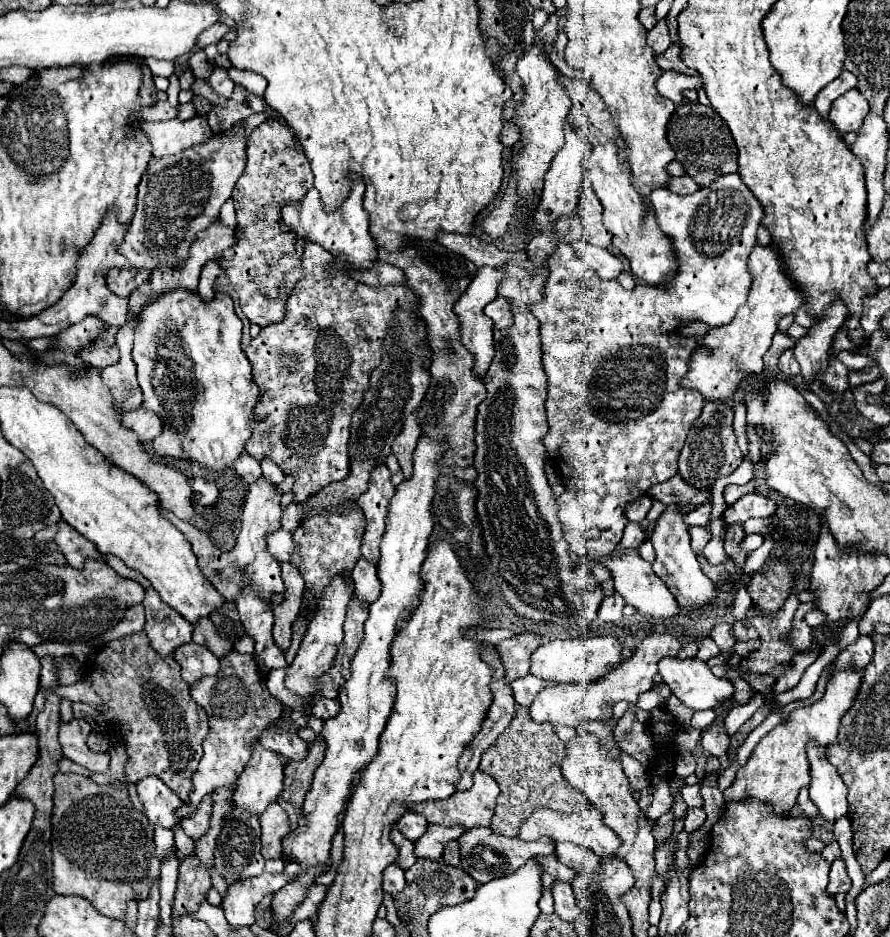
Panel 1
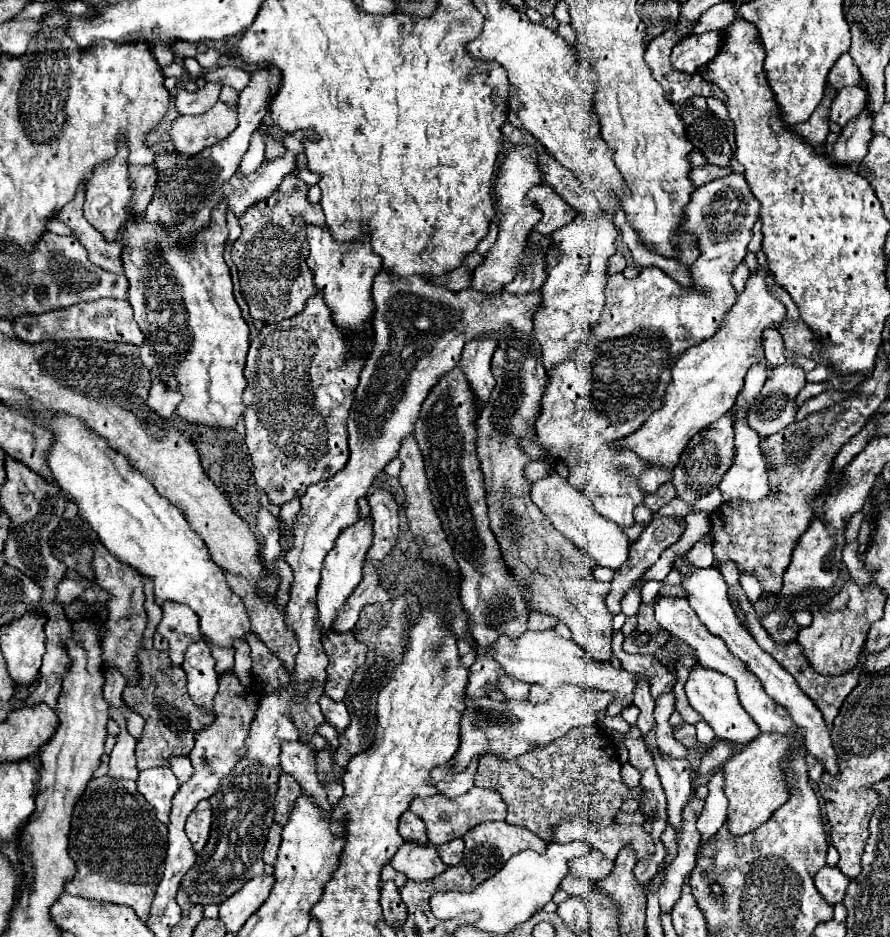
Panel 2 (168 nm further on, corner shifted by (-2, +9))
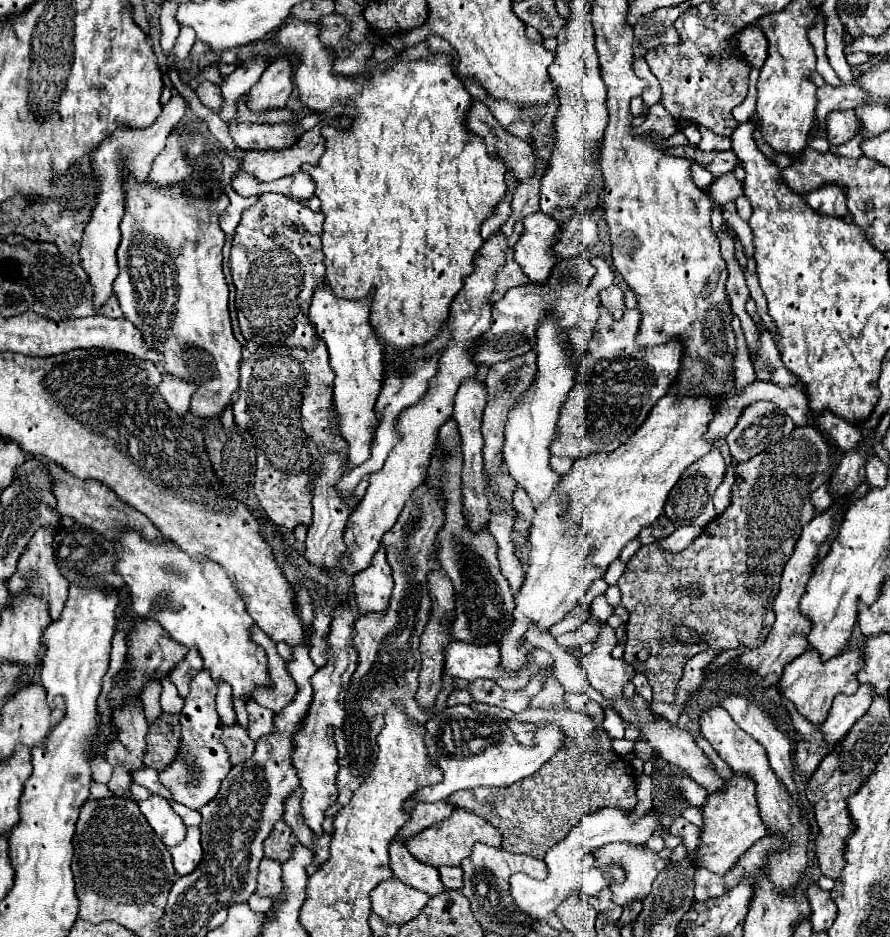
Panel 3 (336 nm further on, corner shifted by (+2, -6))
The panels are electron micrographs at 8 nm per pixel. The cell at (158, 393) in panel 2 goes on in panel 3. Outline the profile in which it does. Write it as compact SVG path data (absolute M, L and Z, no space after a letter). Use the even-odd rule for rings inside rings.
M168 373L162 377L162 383L158 385L158 389L168 401L170 409L178 415L184 415L190 409L192 391L196 391L192 383L184 383L184 379L176 379L174 375L168 375Z

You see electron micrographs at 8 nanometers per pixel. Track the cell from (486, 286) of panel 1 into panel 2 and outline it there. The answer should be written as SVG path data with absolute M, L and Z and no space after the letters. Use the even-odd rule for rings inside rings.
M482 334L482 336L466 342L464 352L462 352L460 368L466 374L470 386L474 390L478 402L480 402L480 408L486 404L490 390L494 388L494 376L490 372L490 360L492 360L496 346L498 346L498 342L492 338L492 334Z

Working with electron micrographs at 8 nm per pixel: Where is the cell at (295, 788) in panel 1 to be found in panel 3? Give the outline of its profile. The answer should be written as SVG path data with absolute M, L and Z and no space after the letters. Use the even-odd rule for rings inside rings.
M278 821L274 825L274 831L264 841L264 857L284 863L288 859L294 843L296 843L296 835L292 833L292 829L288 829L288 825Z

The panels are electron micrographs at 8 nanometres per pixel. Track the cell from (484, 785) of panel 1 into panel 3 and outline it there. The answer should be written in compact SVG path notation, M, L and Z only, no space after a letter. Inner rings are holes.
M454 809L452 815L440 823L434 823L432 827L424 829L416 837L408 839L408 851L414 859L420 863L432 865L432 867L442 867L442 865L460 865L462 859L466 859L472 851L474 843L486 843L490 847L500 847L500 833L486 823L482 817L470 813L470 811L458 811Z

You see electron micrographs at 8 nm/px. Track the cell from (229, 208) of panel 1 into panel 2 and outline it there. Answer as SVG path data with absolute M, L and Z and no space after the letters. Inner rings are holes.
M262 124L252 135L249 148L243 155L237 170L241 176L254 172L264 160L264 132L266 131L269 131L269 127Z

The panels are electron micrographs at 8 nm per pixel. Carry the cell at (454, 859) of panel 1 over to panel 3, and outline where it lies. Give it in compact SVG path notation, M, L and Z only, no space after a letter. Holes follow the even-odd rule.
M440 867L440 879L444 883L444 889L462 889L464 881L462 881L462 869L460 867Z

